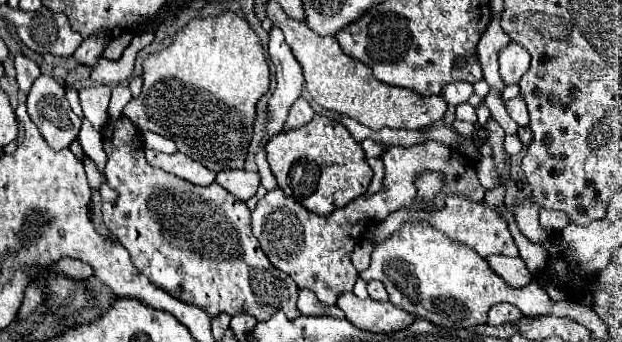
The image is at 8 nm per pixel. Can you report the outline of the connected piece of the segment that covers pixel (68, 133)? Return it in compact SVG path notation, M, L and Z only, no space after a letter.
M39 75L27 95L27 113L33 119L33 123L39 127L41 135L45 137L45 141L55 149L61 151L63 147L69 147L71 141L77 139L79 129L81 129L81 119L71 111L67 99L65 99L65 87L49 75Z

